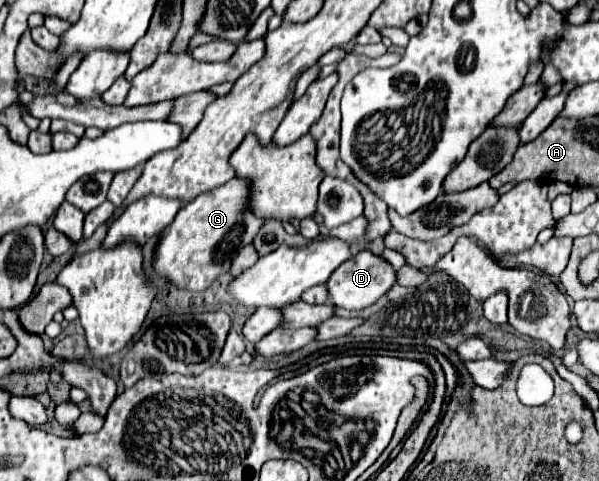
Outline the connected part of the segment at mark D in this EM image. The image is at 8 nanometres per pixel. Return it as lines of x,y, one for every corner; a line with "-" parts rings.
364,250
364,252
356,254
356,256
352,256
350,260
346,260
346,264
342,264
342,268
338,268
338,270
332,272
330,280
326,282
328,300
336,308
364,310
364,308
372,306
380,296
384,296
394,282
396,282
394,268
386,260
382,260
380,256

